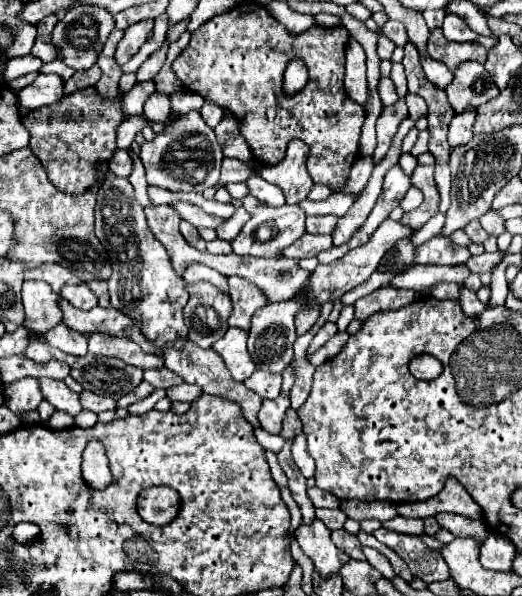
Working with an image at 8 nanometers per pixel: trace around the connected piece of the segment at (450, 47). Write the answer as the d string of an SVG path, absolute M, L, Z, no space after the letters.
M435 28L431 32L429 42L427 42L427 52L429 52L429 56L433 56L433 60L441 60L441 64L449 66L451 72L465 60L475 60L475 62L483 64L487 58L487 50L481 44L449 42L449 40L445 40L441 28Z

